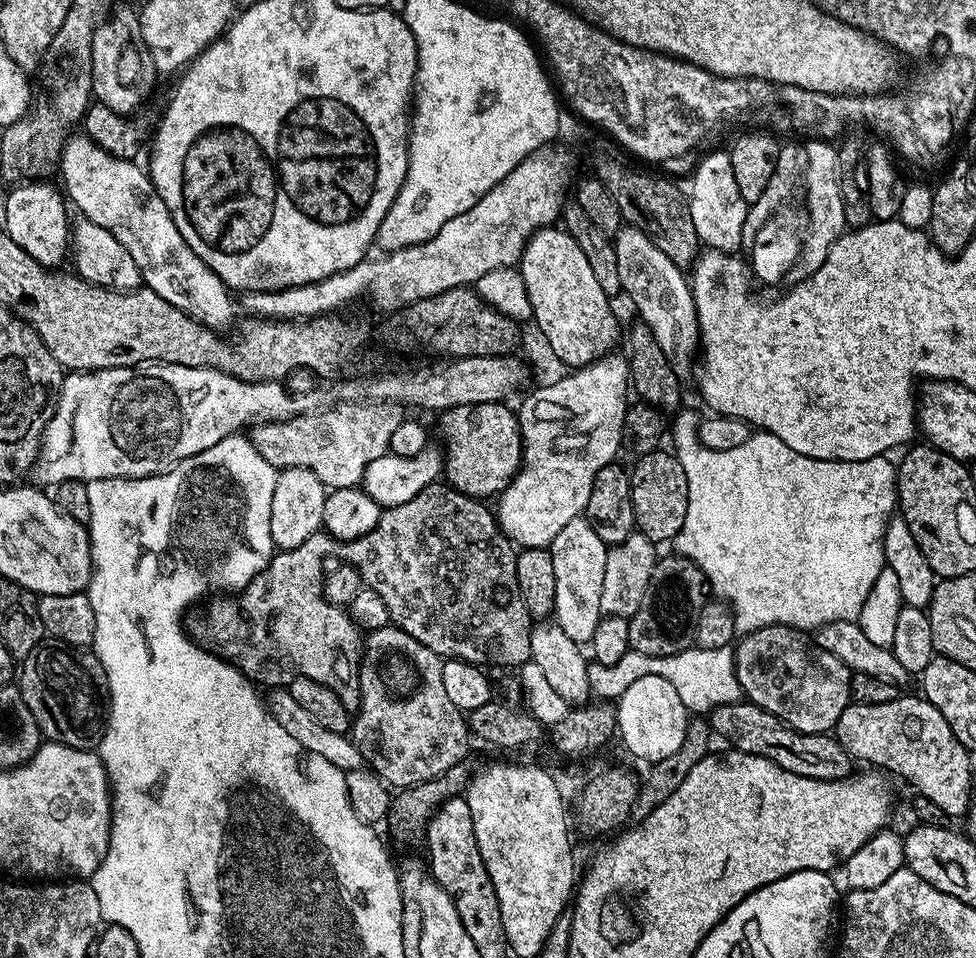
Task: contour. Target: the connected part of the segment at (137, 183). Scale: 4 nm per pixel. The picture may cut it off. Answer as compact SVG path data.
M86 134L69 137L65 141L63 154L58 160L59 175L64 175L63 187L66 196L74 205L81 217L106 230L118 239L134 258L135 265L141 272L143 287L149 288L158 298L166 298L172 306L182 310L187 316L193 316L199 324L213 330L225 330L232 322L232 300L230 289L216 277L214 270L186 246L186 238L178 234L178 226L174 226L174 218L170 218L170 210L166 210L166 202L156 193L152 185L152 177L136 165L135 161L119 159L97 146Z

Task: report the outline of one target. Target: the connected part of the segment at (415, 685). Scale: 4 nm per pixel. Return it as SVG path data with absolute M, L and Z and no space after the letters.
M389 626L387 628L379 628L373 632L367 633L362 640L362 655L360 657L360 710L355 713L354 719L350 724L350 739L356 745L362 755L364 755L367 767L375 772L385 785L391 786L396 790L412 788L416 784L421 784L427 780L438 778L446 770L450 770L455 764L461 763L465 759L464 755L468 752L468 740L470 741L470 733L468 731L468 721L465 713L454 706L454 702L450 702L450 697L446 695L446 690L442 687L442 660L434 654L432 648L422 646L422 642L418 642L415 636L406 634L402 629Z

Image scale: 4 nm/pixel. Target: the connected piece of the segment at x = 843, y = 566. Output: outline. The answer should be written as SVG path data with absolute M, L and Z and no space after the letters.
M680 410L675 413L676 425L673 423L670 428L670 436L672 434L676 439L674 454L682 462L682 470L686 470L686 486L688 487L686 522L682 522L682 530L675 538L674 547L679 555L690 558L700 567L711 595L715 599L723 600L731 608L737 633L747 634L775 624L785 624L801 630L815 630L830 622L859 621L862 606L866 602L874 582L878 582L878 574L886 567L884 531L898 508L897 465L891 464L887 455L866 458L858 462L806 458L806 454L798 454L794 450L790 450L790 446L786 446L786 442L782 442L782 438L763 430L753 431L752 436L746 438L746 442L742 442L742 446L734 446L734 450L710 450L699 442L698 416L684 411Z

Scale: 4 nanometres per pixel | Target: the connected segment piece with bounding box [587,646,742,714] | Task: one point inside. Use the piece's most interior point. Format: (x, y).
(705, 679)

